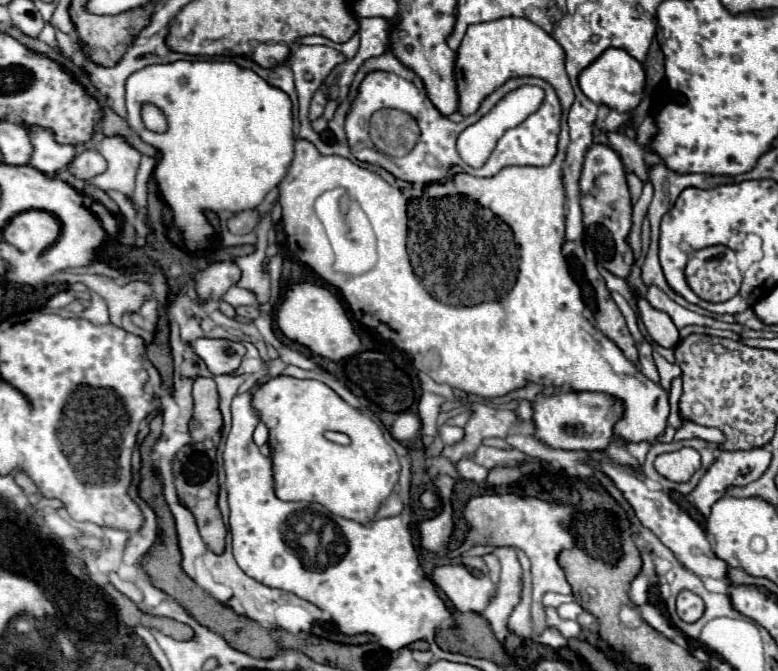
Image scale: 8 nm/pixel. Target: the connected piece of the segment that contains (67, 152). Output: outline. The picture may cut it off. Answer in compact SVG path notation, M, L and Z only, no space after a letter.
M33 129L29 131L33 141L33 157L31 165L39 169L41 173L55 173L63 167L67 167L75 159L75 147L73 145L57 145L53 135L47 129Z

